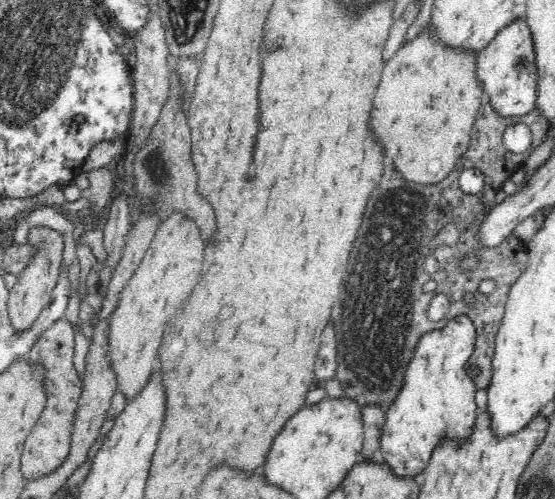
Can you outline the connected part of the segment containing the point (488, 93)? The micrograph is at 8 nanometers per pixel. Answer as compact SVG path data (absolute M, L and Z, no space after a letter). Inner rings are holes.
M524 18L515 20L496 35L490 46L475 58L476 78L480 83L484 102L490 104L496 115L517 118L534 110L536 98L536 65L530 27Z

